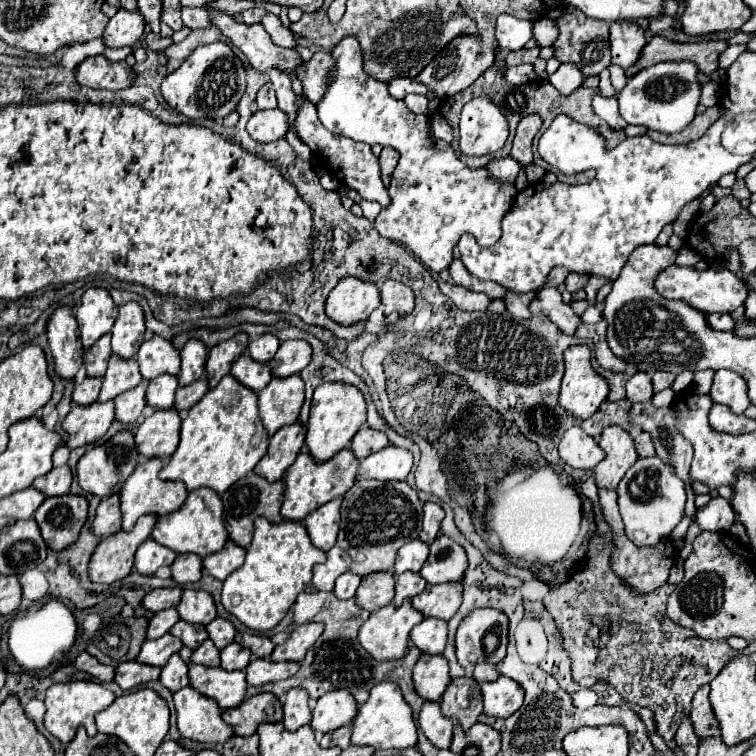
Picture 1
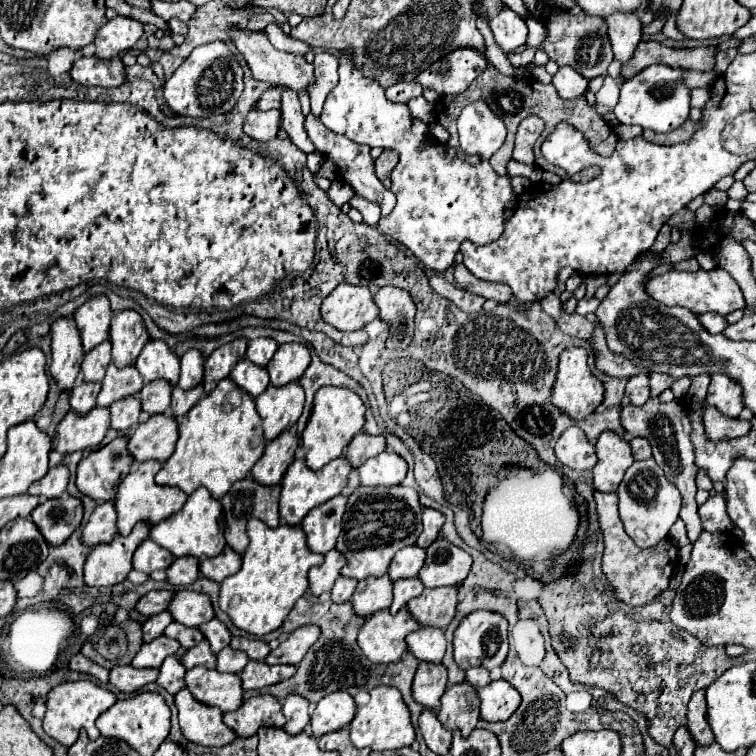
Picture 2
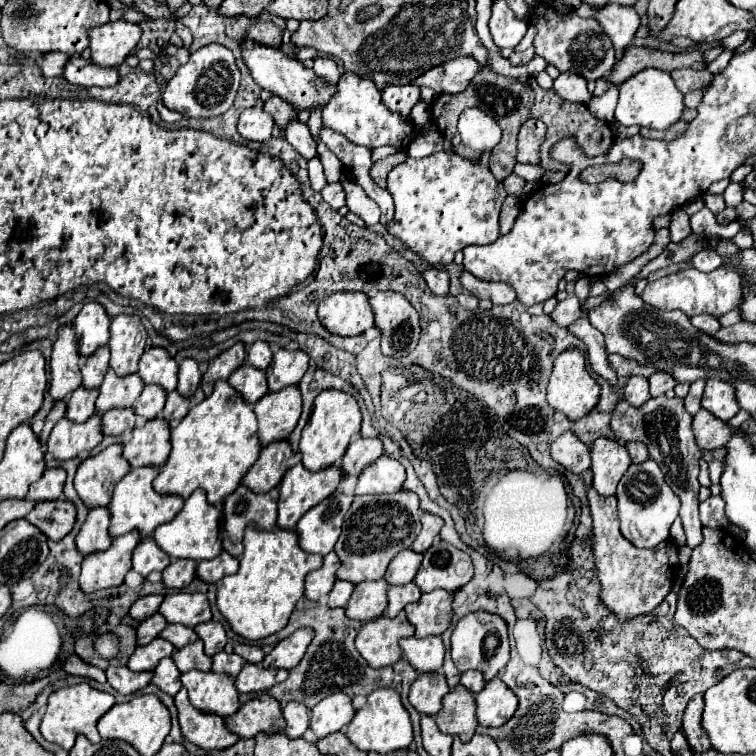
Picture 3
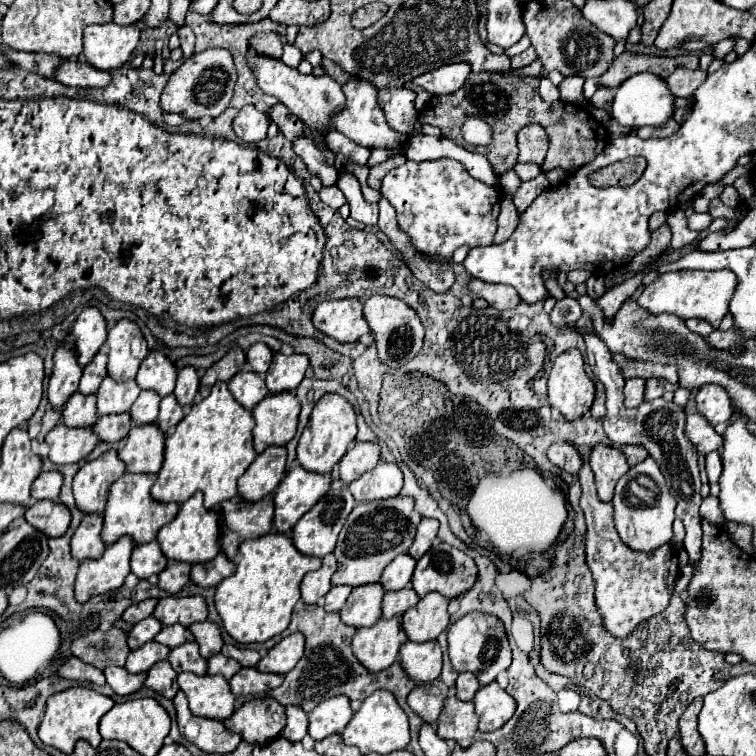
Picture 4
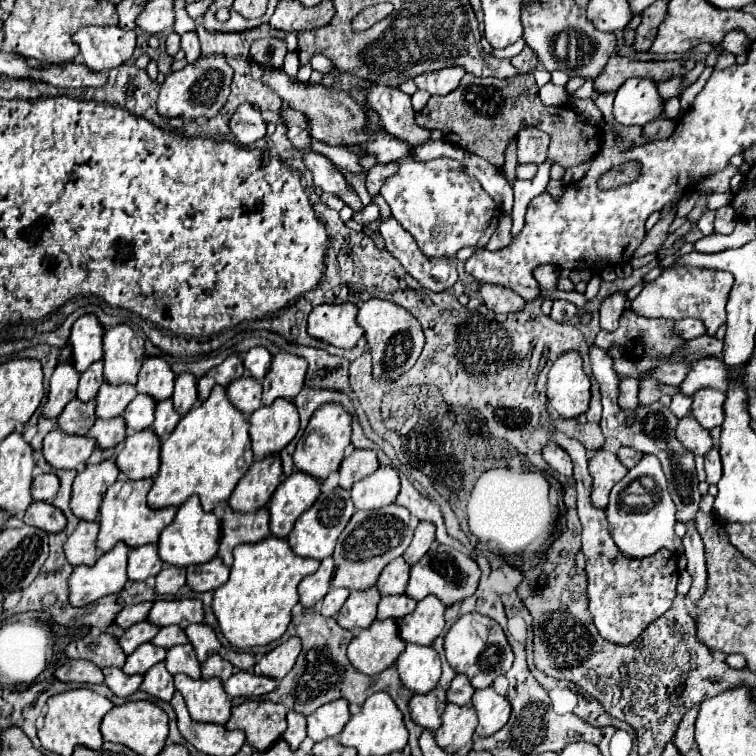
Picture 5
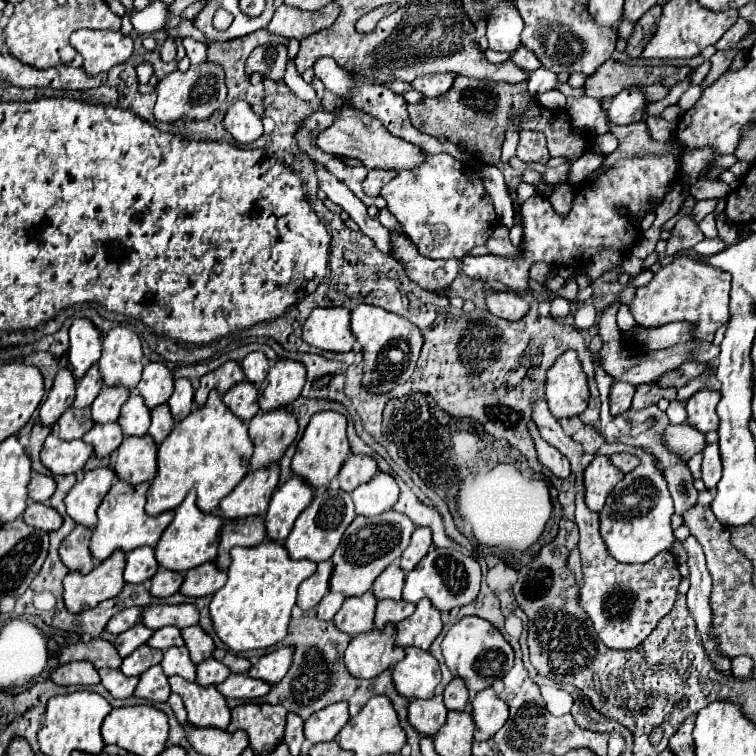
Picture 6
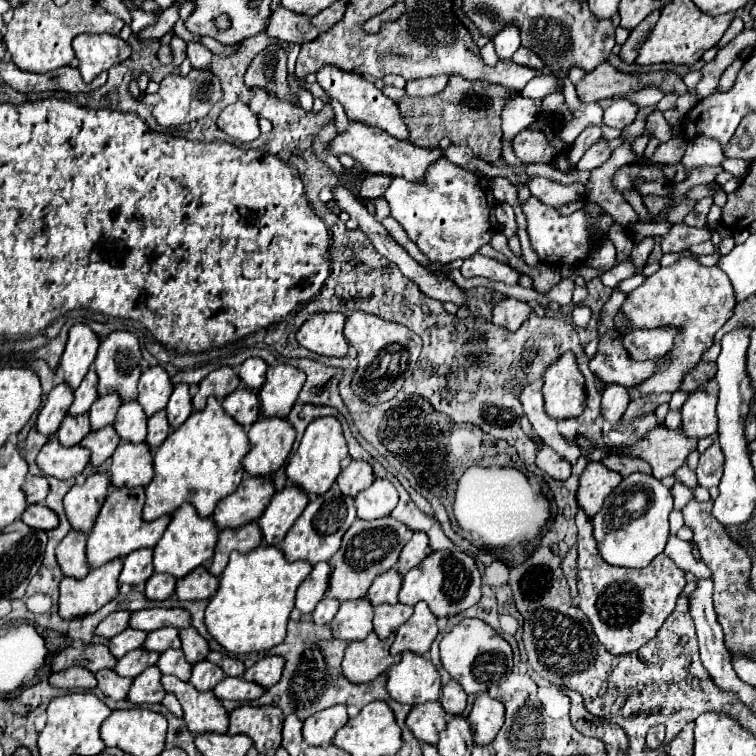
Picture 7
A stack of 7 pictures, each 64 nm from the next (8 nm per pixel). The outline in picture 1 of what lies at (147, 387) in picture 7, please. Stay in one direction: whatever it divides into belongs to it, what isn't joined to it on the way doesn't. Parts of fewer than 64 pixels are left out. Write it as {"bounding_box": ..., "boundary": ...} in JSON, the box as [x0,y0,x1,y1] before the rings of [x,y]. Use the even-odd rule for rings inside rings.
{"bounding_box":[136,334,180,380],"boundary":[[[156,334],[140,344],[136,360],[140,364],[140,374],[146,380],[152,380],[164,372],[168,374],[180,372],[180,352],[174,348],[170,340]]]}

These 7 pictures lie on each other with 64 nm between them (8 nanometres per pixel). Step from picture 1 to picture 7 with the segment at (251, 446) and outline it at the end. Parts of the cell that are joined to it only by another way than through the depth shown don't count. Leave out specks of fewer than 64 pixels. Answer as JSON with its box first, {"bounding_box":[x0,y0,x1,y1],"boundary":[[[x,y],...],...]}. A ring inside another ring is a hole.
{"bounding_box":[142,396,248,522],"boundary":[[[208,396],[206,408],[192,412],[190,418],[172,430],[164,444],[154,452],[154,478],[146,486],[146,504],[142,518],[150,522],[158,516],[172,514],[184,502],[192,502],[200,516],[212,516],[216,504],[224,496],[232,494],[242,482],[242,460],[248,452],[248,428],[226,414],[216,396]]]}

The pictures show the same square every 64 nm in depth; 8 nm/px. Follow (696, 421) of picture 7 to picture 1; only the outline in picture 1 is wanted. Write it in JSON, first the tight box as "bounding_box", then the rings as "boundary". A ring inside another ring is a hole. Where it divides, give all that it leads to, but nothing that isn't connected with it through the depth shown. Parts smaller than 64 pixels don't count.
{"bounding_box":[710,370,750,414],"boundary":[[[718,370],[714,374],[714,384],[710,388],[710,396],[714,402],[726,404],[736,414],[744,414],[744,410],[750,406],[748,400],[748,386],[742,380],[740,374],[732,370]]]}

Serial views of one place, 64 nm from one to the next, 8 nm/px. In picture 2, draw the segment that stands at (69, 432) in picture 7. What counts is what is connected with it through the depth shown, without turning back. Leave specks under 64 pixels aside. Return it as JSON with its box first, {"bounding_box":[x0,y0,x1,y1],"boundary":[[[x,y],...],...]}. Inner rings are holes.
{"bounding_box":[70,382,100,414],"boundary":[[[82,382],[70,392],[70,408],[78,414],[86,414],[96,406],[96,396],[100,392],[100,382]]]}

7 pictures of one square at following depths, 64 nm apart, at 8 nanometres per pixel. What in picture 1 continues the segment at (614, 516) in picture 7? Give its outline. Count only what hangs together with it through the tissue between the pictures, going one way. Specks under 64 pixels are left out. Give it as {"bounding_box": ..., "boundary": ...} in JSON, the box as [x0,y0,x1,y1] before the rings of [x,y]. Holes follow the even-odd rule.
{"bounding_box":[616,456,686,546],"boundary":[[[652,456],[652,458],[640,458],[628,472],[626,472],[626,476],[620,480],[620,484],[618,484],[618,488],[616,488],[616,492],[618,492],[618,506],[620,506],[620,514],[622,514],[622,520],[624,520],[624,532],[626,532],[626,536],[634,542],[634,544],[638,544],[638,546],[654,546],[654,544],[658,544],[662,538],[666,538],[666,536],[670,536],[670,532],[678,526],[678,522],[684,518],[684,506],[686,506],[686,482],[682,480],[682,478],[678,478],[676,476],[676,468],[672,466],[672,464],[668,464],[668,462],[662,462],[658,456]],[[658,472],[658,478],[654,480],[654,484],[656,484],[656,488],[654,488],[654,494],[642,494],[642,478],[638,476],[638,474],[656,474]]]}

